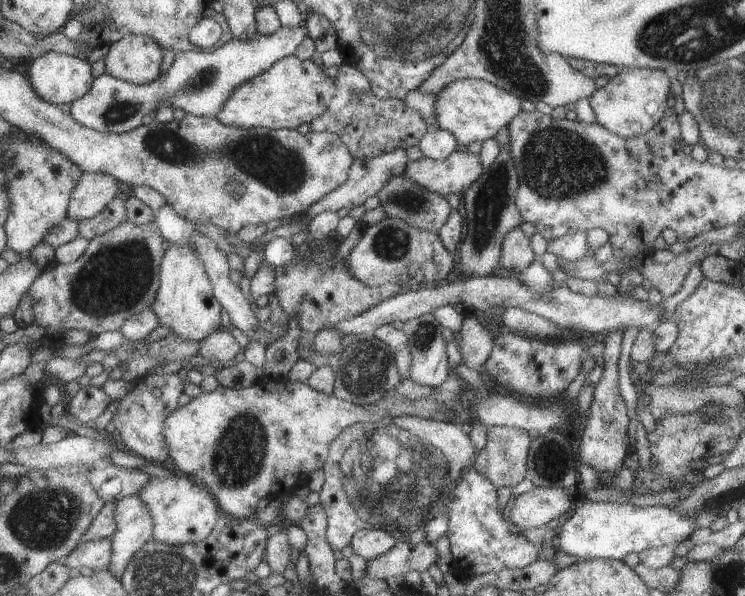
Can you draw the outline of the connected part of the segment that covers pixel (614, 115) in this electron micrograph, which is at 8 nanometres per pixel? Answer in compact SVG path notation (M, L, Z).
M622 67L615 76L608 78L603 87L594 90L587 98L596 123L626 139L649 132L665 112L669 78L663 71L643 67Z

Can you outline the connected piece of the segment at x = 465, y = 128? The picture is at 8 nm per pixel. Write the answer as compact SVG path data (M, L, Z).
M455 79L447 83L434 98L435 120L439 129L448 130L464 149L469 142L482 142L494 137L501 127L521 110L520 98L491 83L475 79Z

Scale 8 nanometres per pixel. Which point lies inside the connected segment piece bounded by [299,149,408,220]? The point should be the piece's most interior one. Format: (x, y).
(366, 176)

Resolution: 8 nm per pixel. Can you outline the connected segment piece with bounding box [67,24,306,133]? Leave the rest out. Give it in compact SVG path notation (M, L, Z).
M303 24L297 27L280 26L275 32L263 35L259 32L250 37L232 37L211 52L181 51L176 54L165 74L152 81L138 85L110 74L102 73L85 95L75 99L67 108L74 121L80 125L104 133L124 133L141 125L141 118L158 108L179 108L186 115L213 117L222 110L222 105L243 83L261 75L280 58L293 55L295 47L303 40L306 30Z

